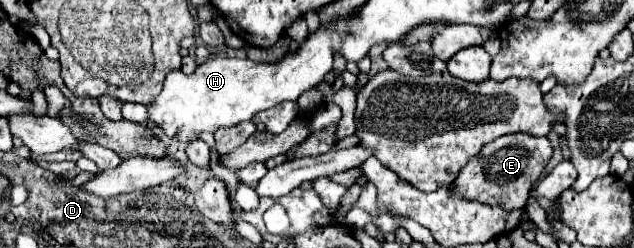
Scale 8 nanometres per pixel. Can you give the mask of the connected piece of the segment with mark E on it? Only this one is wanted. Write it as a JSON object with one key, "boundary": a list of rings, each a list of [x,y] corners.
{"boundary":[[[525,133],[503,135],[495,139],[491,145],[485,145],[483,153],[479,153],[475,161],[469,161],[461,169],[451,193],[461,199],[479,201],[489,207],[501,207],[505,211],[523,209],[529,199],[531,185],[539,179],[551,153],[553,149],[547,137],[531,137]]]}

